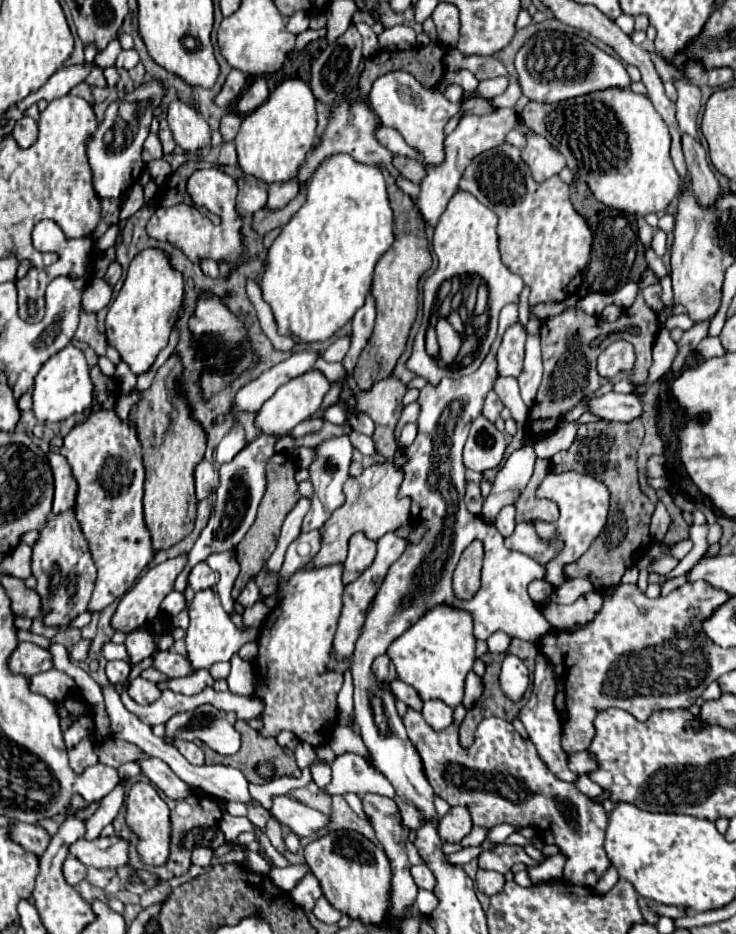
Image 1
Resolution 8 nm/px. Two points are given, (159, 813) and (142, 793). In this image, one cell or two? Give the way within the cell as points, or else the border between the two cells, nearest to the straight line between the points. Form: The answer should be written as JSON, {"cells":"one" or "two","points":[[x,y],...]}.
{"cells":"one","points":[[144,807]]}

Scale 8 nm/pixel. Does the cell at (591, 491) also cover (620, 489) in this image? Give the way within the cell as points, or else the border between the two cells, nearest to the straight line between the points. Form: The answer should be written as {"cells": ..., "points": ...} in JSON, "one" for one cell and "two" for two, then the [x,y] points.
{"cells":"two","points":[[550,471],[556,473],[562,471],[581,471],[591,475],[598,481],[603,481],[609,487],[610,514],[603,531],[591,546]]}

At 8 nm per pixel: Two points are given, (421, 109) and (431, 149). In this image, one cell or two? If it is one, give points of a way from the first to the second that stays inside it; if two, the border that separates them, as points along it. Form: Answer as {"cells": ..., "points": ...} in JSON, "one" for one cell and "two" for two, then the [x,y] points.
{"cells":"one","points":[[431,129]]}

